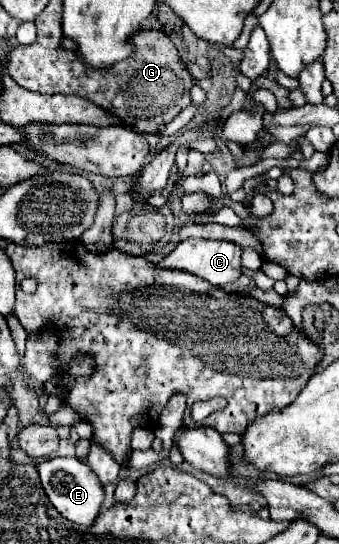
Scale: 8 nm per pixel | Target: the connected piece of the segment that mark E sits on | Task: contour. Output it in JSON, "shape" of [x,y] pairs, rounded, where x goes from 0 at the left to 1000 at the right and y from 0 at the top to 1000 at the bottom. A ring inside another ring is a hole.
{"shape":[[[159,840],[159,844],[130,847],[112,858],[112,869],[118,869],[118,884],[147,925],[171,936],[177,947],[189,947],[201,958],[230,961],[230,965],[277,961],[295,939],[295,928],[307,921],[307,895],[295,895],[295,884],[283,881],[283,873],[271,873],[265,858],[248,847]]]}

